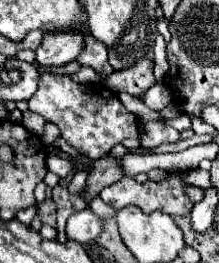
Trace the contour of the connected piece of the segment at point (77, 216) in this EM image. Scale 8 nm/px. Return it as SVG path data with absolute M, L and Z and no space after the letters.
M84 209L84 211L70 215L68 225L66 225L68 239L84 245L84 243L94 241L100 233L102 233L102 221L92 209Z

